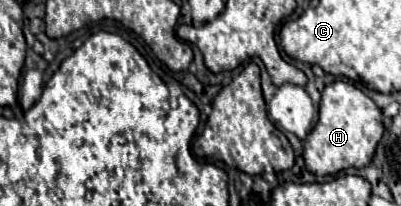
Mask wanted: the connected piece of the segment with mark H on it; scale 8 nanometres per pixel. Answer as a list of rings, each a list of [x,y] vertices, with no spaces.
[[[335,81],[321,93],[319,121],[303,141],[305,167],[319,177],[335,175],[349,167],[365,167],[371,163],[377,143],[383,137],[383,115],[381,109],[353,83]]]

